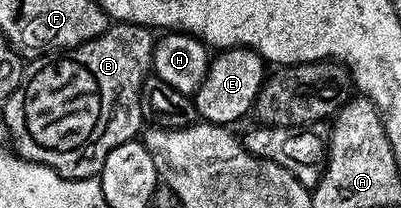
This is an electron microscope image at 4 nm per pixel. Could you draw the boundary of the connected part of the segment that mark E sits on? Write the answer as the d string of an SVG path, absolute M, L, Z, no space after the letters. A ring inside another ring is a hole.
M236 47L215 52L210 58L206 78L192 94L197 116L211 125L233 126L233 121L240 120L245 113L249 114L253 110L254 101L258 98L262 82L267 76L267 62L263 61L262 56L254 49Z

